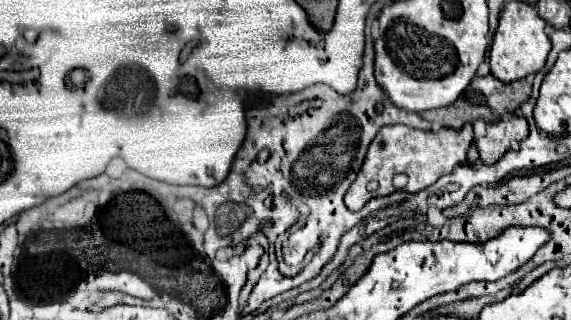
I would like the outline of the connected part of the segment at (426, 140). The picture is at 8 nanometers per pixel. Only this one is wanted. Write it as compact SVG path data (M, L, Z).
M467 123L463 129L439 129L439 131L419 131L411 129L407 125L389 125L383 127L373 143L369 145L367 157L361 165L361 171L357 173L355 183L349 187L345 195L345 205L349 211L359 211L365 203L369 203L375 197L385 197L395 191L393 187L393 175L405 173L409 177L409 183L405 191L419 193L421 189L433 185L441 175L451 173L457 165L463 165L467 161L467 151L473 143L473 127Z

